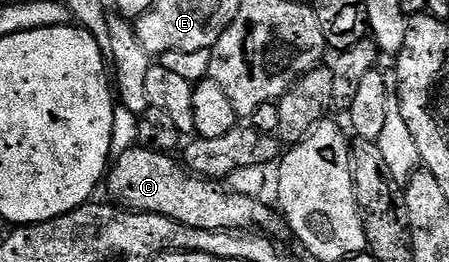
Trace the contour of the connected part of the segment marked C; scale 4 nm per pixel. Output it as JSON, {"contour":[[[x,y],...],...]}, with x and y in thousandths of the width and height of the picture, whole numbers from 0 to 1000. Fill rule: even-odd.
{"contour":[[[316,557],[287,569],[245,630],[234,676],[236,718],[249,748],[241,752],[276,802],[365,821],[439,878],[492,885],[568,874],[610,893],[621,855],[626,870],[624,828],[610,805],[604,813],[584,779],[584,760],[537,748],[486,698],[428,664],[396,607]]]}

